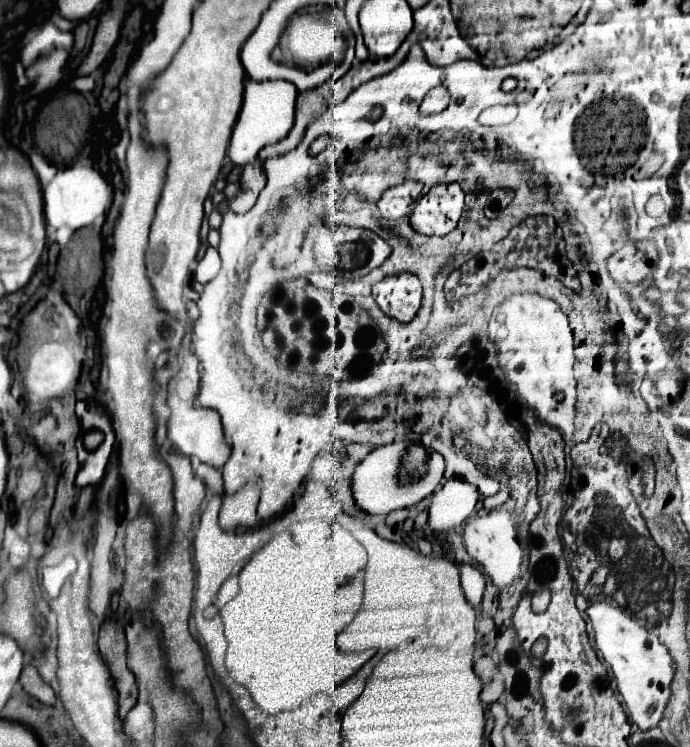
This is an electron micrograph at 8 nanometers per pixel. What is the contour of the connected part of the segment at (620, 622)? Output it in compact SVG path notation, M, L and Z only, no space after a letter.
M593 599L585 613L593 623L597 651L611 665L617 689L629 709L631 719L637 723L641 731L655 727L663 717L663 709L669 701L665 699L665 695L673 679L671 655L659 641L659 635L655 633L657 625L651 627L647 625L647 621L641 621L635 615L631 615L629 619L625 613L621 613L619 607L613 607L599 599Z

